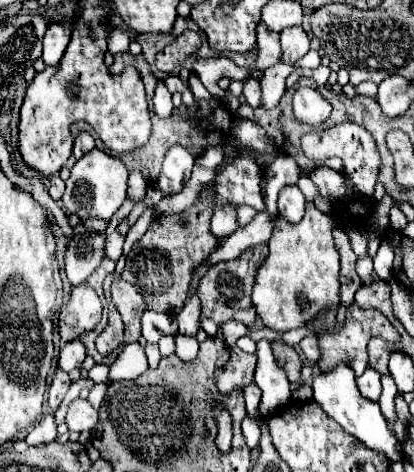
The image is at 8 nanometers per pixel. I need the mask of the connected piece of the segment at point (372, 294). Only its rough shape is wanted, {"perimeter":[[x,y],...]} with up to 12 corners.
{"perimeter":[[389,284],[363,286],[355,304],[383,312],[395,326]]}

